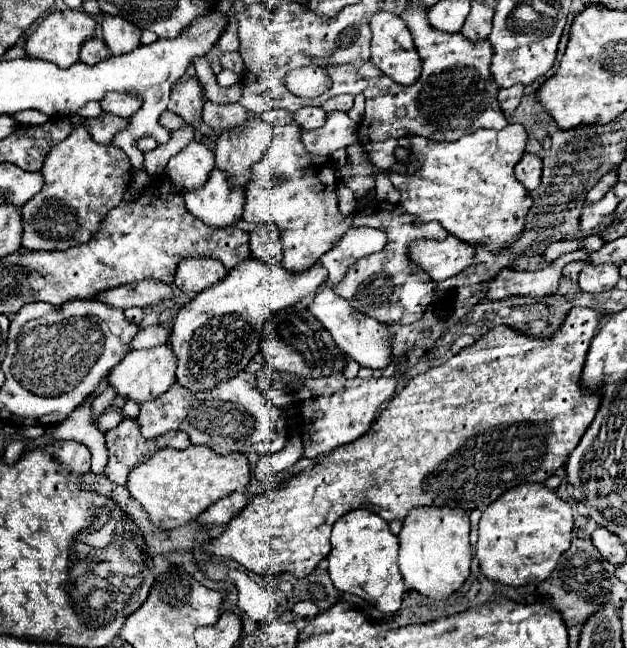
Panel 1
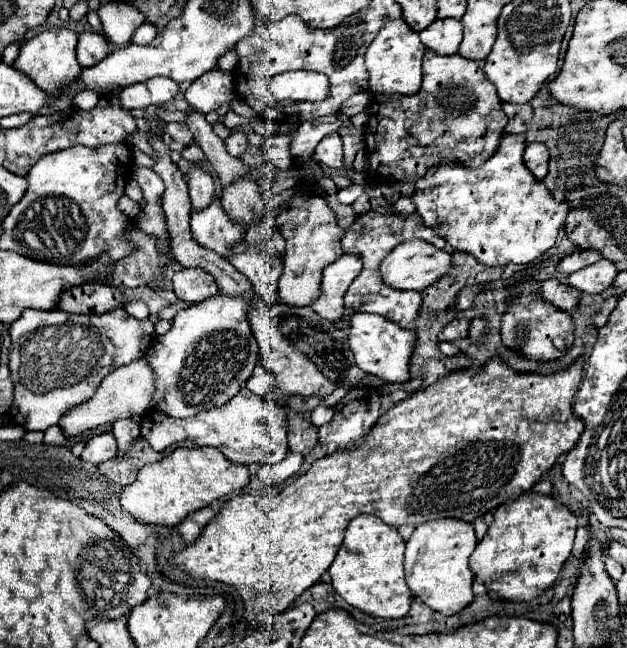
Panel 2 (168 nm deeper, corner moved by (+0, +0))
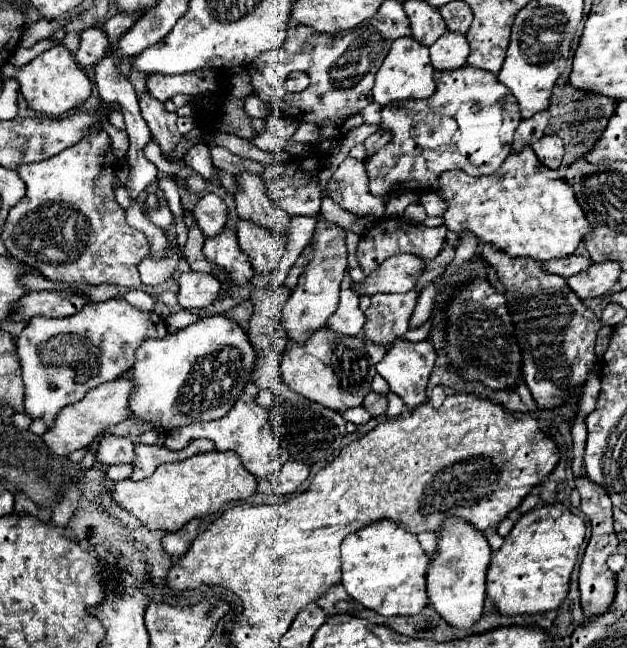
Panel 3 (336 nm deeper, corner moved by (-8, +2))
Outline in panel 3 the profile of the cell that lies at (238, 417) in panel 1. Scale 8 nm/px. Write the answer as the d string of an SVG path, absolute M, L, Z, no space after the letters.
M242 396L240 400L236 400L236 404L230 408L230 412L220 418L220 420L212 420L212 422L196 422L184 428L174 428L166 434L166 448L168 450L180 450L184 448L190 440L196 438L208 438L216 444L216 450L220 452L236 452L242 458L244 468L254 474L256 478L268 478L272 474L278 474L280 468L288 462L288 452L282 452L276 444L276 438L272 436L272 428L268 426L268 408L260 408L252 396Z

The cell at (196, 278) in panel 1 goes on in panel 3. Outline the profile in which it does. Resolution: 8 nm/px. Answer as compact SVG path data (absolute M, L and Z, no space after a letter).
M186 272L178 278L180 292L178 292L178 304L186 310L198 310L210 306L222 288L220 280L212 274L200 274L200 272Z

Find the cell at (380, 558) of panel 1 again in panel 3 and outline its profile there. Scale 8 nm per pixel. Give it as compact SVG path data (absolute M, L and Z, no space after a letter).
M380 520L342 542L342 586L362 606L382 616L414 616L428 604L426 572L432 560L414 534L390 520Z

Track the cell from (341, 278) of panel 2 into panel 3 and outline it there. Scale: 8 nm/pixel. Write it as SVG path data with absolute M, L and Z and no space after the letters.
M346 272L342 280L342 292L340 292L340 306L328 320L328 328L334 332L340 332L344 336L358 336L362 326L366 322L364 312L358 308L358 296L352 290L352 278Z

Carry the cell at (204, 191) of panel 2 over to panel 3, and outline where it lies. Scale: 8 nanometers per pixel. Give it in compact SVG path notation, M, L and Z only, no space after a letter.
M206 194L198 200L196 208L192 210L192 216L204 236L218 236L226 226L228 208L220 196Z

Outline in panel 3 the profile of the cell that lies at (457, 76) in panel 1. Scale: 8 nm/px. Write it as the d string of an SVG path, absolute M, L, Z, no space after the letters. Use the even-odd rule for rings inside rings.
M464 66L454 72L436 72L434 80L436 92L430 98L392 102L382 108L380 128L388 128L392 140L364 160L370 192L374 196L382 198L400 190L436 192L440 188L438 178L446 170L462 170L470 176L494 174L512 152L512 136L522 116L512 92L500 84L492 72ZM430 113L446 115L458 122L458 129L448 145L430 149L416 144L411 130Z

